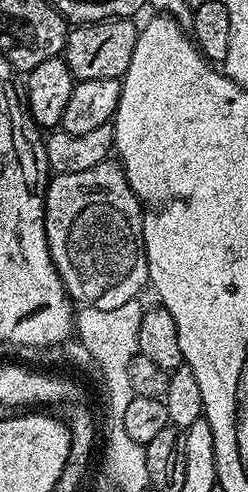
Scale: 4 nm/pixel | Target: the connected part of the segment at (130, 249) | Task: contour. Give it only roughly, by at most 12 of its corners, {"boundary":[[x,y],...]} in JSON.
{"boundary":[[116,161],[53,174],[44,228],[73,304],[149,286],[144,209]]}

